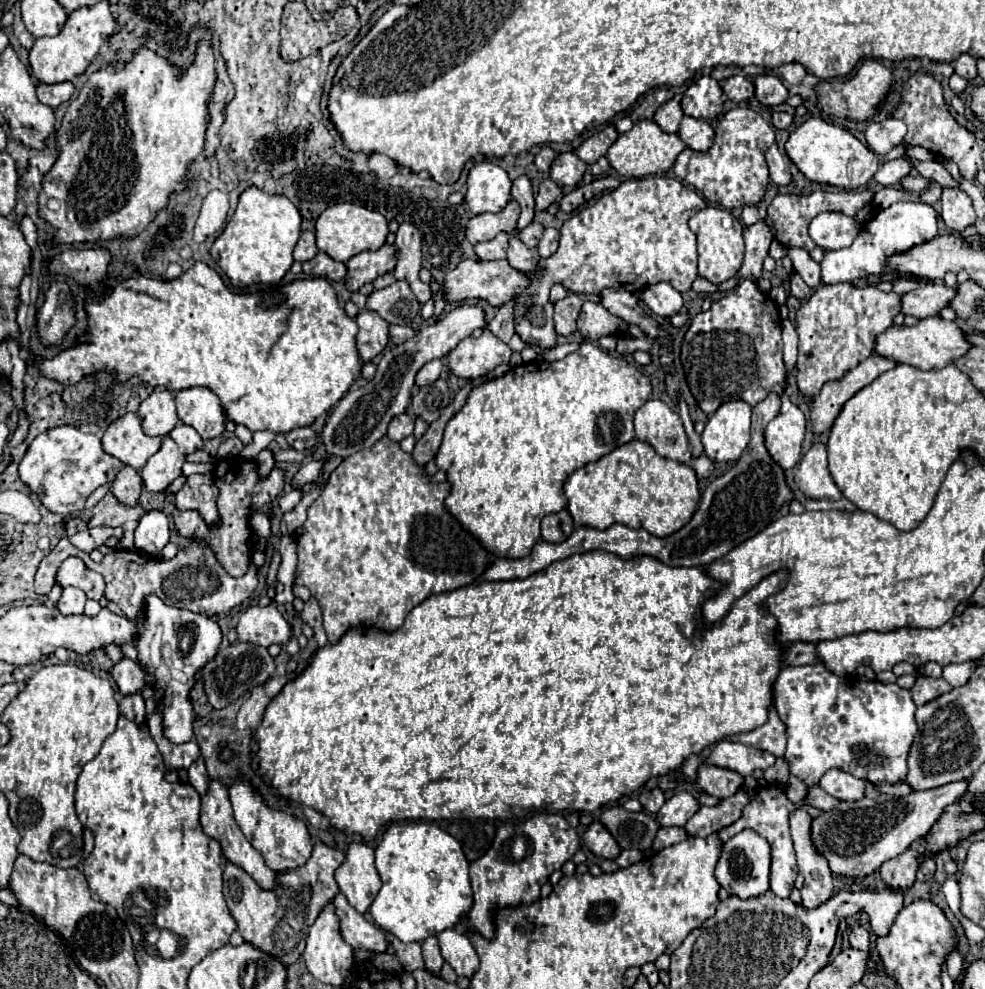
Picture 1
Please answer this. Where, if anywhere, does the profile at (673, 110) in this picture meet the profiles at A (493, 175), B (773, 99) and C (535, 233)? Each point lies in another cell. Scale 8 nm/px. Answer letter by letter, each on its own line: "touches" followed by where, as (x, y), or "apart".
A: apart
B: apart
C: apart

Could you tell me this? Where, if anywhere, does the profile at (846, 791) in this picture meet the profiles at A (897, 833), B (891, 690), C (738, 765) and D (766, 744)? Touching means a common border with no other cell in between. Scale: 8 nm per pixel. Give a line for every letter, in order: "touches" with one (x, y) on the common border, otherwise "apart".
A: touches (854, 800)
B: touches (843, 771)
C: apart
D: apart

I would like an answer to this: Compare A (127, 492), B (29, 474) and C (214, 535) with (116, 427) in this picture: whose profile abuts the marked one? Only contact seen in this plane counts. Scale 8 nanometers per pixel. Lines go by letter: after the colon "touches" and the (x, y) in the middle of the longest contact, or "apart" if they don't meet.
A: touches (132, 467)
B: touches (109, 453)
C: apart

